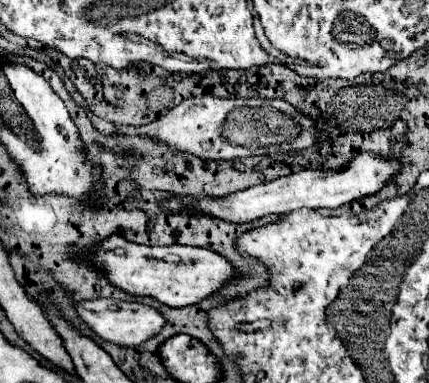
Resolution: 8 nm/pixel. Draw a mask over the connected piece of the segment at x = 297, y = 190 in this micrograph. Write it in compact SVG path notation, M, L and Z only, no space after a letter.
M359 153L353 161L347 163L347 167L339 171L299 171L291 173L287 177L273 179L269 183L261 183L255 187L249 187L245 191L233 193L223 199L209 199L201 197L197 203L197 213L207 213L225 221L233 223L245 223L253 221L265 215L287 215L291 211L299 211L303 207L307 209L337 209L345 203L355 201L357 197L365 197L369 193L377 193L387 181L391 181L399 171L399 163L391 159L383 159L371 153Z

